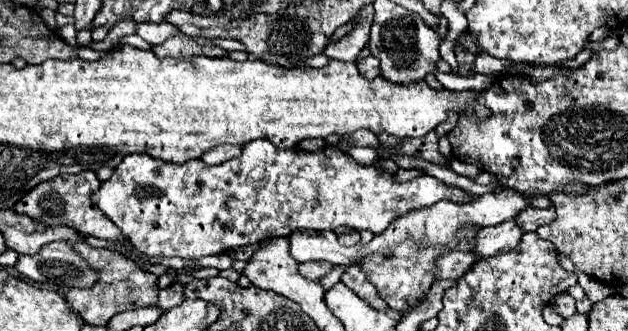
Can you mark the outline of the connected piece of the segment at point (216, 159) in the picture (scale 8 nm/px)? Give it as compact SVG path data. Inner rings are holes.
M221 144L221 146L215 146L215 148L207 150L205 156L201 156L201 160L205 160L207 164L219 164L219 162L225 162L225 160L235 158L237 154L241 154L241 146Z

